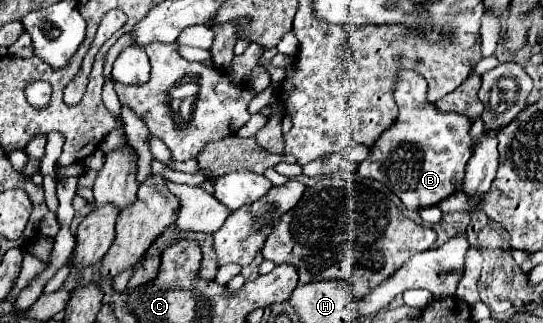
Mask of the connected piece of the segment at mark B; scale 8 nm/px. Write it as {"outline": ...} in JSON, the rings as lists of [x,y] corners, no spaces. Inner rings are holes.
{"outline":[[[412,71],[400,73],[396,105],[400,109],[396,121],[370,147],[358,175],[384,183],[410,211],[420,211],[464,189],[464,169],[476,143],[470,135],[472,121],[466,113],[446,113],[430,103],[428,83]]]}

